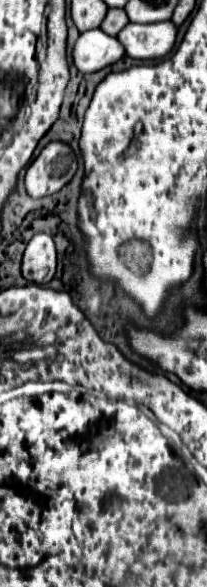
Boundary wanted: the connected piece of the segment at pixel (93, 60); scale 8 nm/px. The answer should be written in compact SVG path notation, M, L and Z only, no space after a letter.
M99 28L83 32L73 46L73 64L81 74L97 72L105 66L115 64L123 56L125 50L121 42Z

